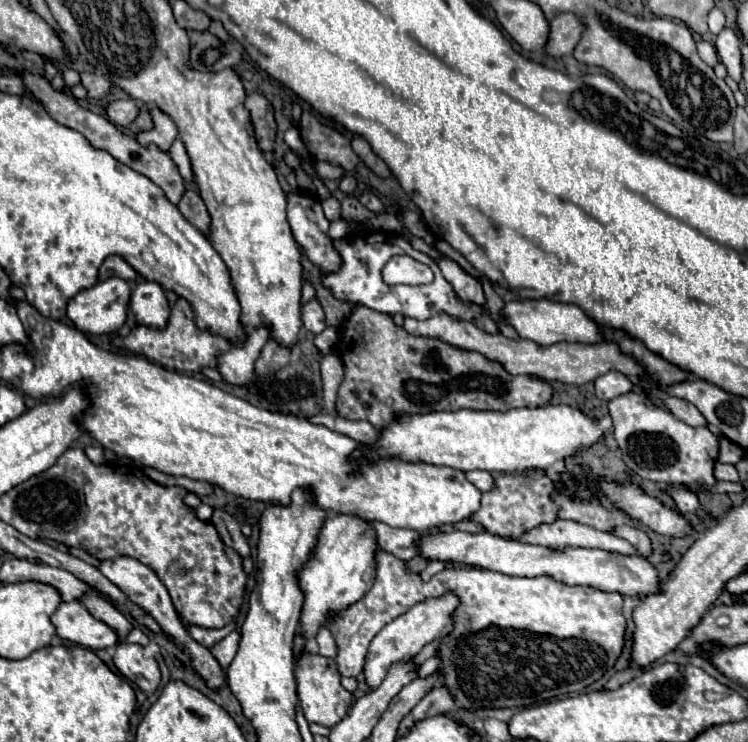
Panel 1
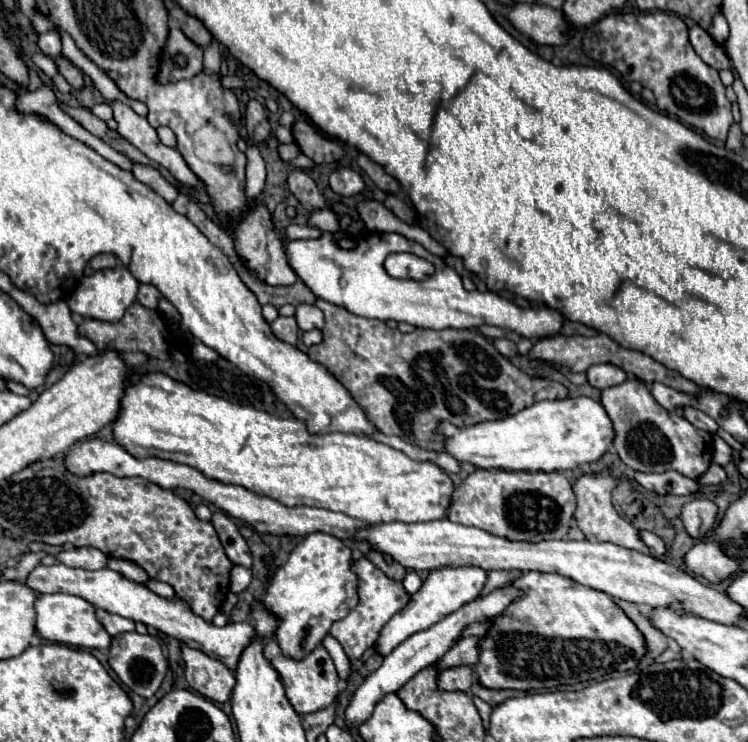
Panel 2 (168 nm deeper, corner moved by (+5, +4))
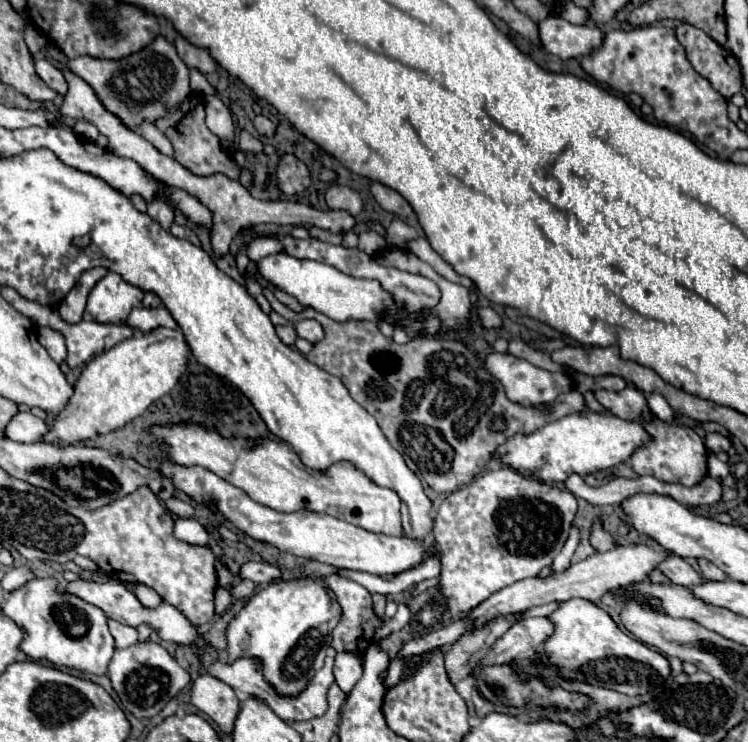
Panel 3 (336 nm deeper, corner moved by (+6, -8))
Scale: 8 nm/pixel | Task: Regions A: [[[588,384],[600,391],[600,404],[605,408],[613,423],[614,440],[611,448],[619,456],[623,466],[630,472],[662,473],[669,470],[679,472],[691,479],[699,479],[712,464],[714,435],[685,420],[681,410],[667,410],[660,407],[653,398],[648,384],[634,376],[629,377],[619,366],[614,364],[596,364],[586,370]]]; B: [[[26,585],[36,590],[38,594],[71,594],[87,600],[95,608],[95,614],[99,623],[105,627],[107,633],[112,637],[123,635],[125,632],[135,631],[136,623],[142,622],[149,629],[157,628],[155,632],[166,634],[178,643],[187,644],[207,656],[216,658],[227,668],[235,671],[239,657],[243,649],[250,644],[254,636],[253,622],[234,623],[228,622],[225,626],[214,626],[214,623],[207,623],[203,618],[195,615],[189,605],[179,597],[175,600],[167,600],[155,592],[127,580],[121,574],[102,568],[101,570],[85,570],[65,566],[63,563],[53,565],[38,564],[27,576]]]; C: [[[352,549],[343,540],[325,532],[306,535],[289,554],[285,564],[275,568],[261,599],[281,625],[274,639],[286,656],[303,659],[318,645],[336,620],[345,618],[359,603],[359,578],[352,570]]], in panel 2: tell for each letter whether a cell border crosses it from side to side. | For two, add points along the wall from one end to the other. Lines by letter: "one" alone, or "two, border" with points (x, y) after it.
A: two, border (630, 377), (620, 383), (605, 387), (600, 391)
B: two, border (95, 609), (98, 607), (106, 611), (118, 613), (129, 617), (135, 623)
C: one

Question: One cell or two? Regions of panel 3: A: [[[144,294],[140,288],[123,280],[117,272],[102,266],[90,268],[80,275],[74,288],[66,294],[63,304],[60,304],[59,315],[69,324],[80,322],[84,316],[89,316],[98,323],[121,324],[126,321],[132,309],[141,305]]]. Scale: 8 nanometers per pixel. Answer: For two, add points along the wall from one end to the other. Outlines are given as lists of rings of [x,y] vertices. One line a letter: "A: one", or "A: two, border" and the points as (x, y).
A: two, border (108, 270), (91, 288), (86, 298), (84, 306), (86, 315)

